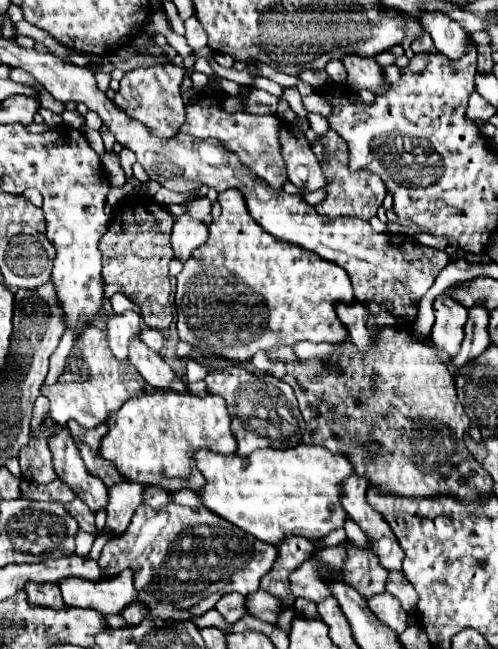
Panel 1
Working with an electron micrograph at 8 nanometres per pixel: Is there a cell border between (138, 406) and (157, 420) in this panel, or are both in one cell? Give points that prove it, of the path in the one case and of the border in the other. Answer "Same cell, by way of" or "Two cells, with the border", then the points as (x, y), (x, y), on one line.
Same cell, by way of (147, 414)

